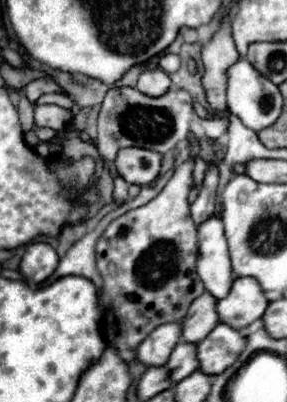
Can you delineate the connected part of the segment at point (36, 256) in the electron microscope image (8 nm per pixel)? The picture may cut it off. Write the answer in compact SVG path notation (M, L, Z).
M31 243L21 259L19 271L23 273L25 281L43 283L57 267L59 257L49 243Z

